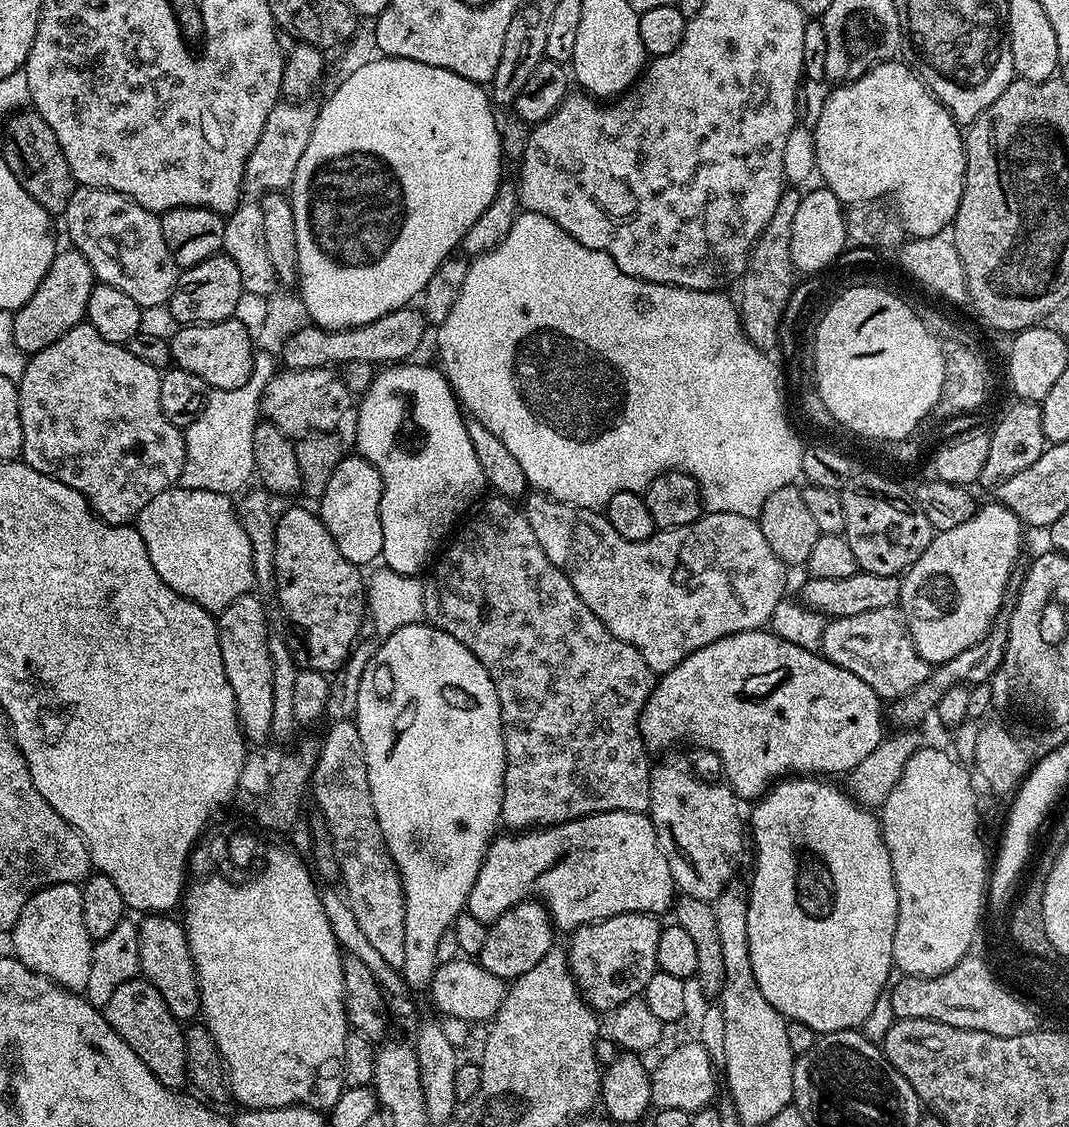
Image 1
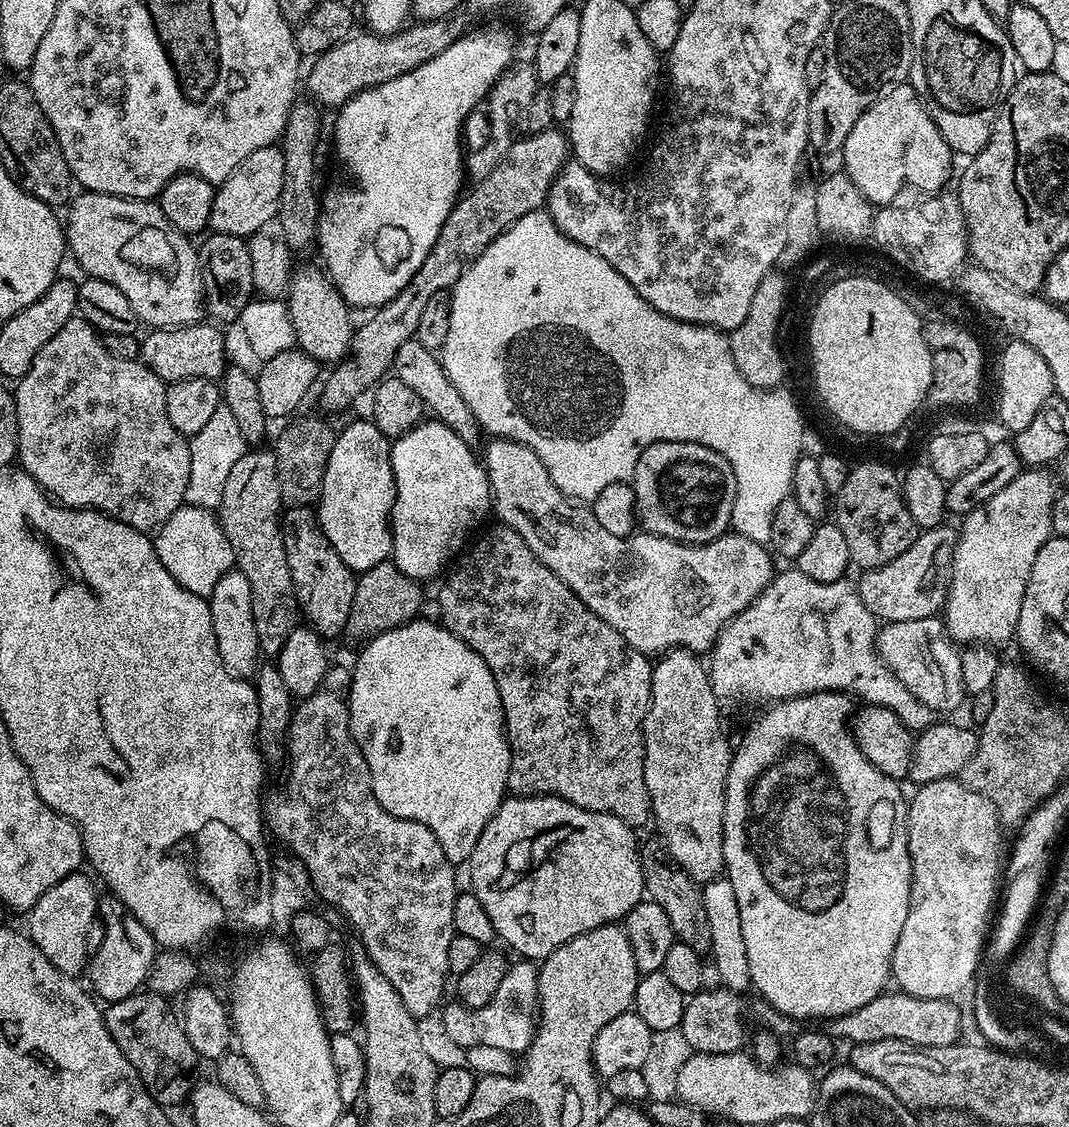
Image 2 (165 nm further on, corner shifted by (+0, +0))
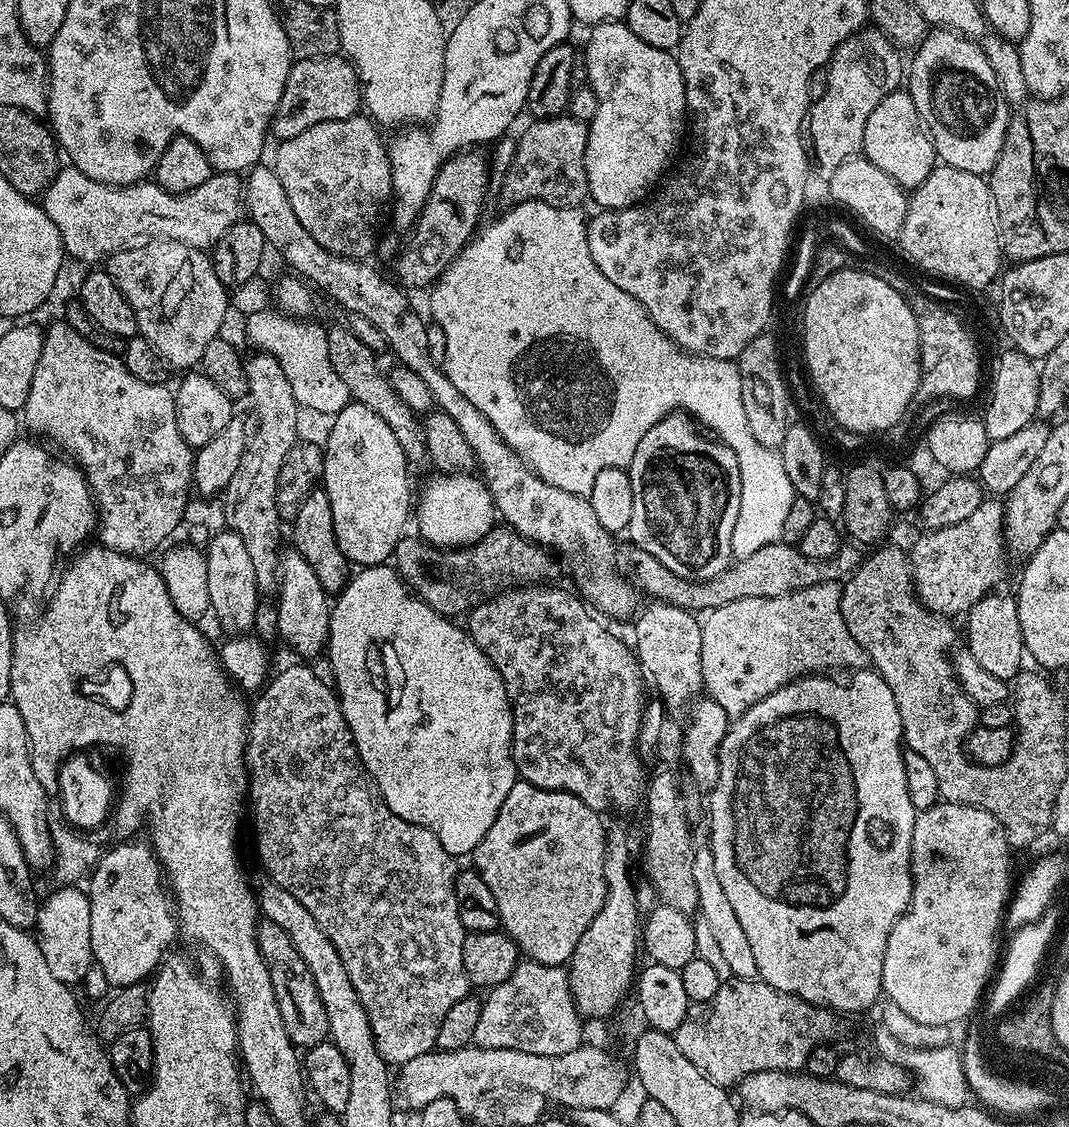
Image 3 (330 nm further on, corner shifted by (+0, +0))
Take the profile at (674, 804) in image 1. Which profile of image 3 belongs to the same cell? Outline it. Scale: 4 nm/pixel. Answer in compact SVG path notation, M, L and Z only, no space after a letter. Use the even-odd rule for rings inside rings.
M648 602L643 608L644 605L635 617L636 662L647 683L656 687L655 695L663 702L665 709L687 709L701 695L704 687L701 621L688 609L673 604Z

